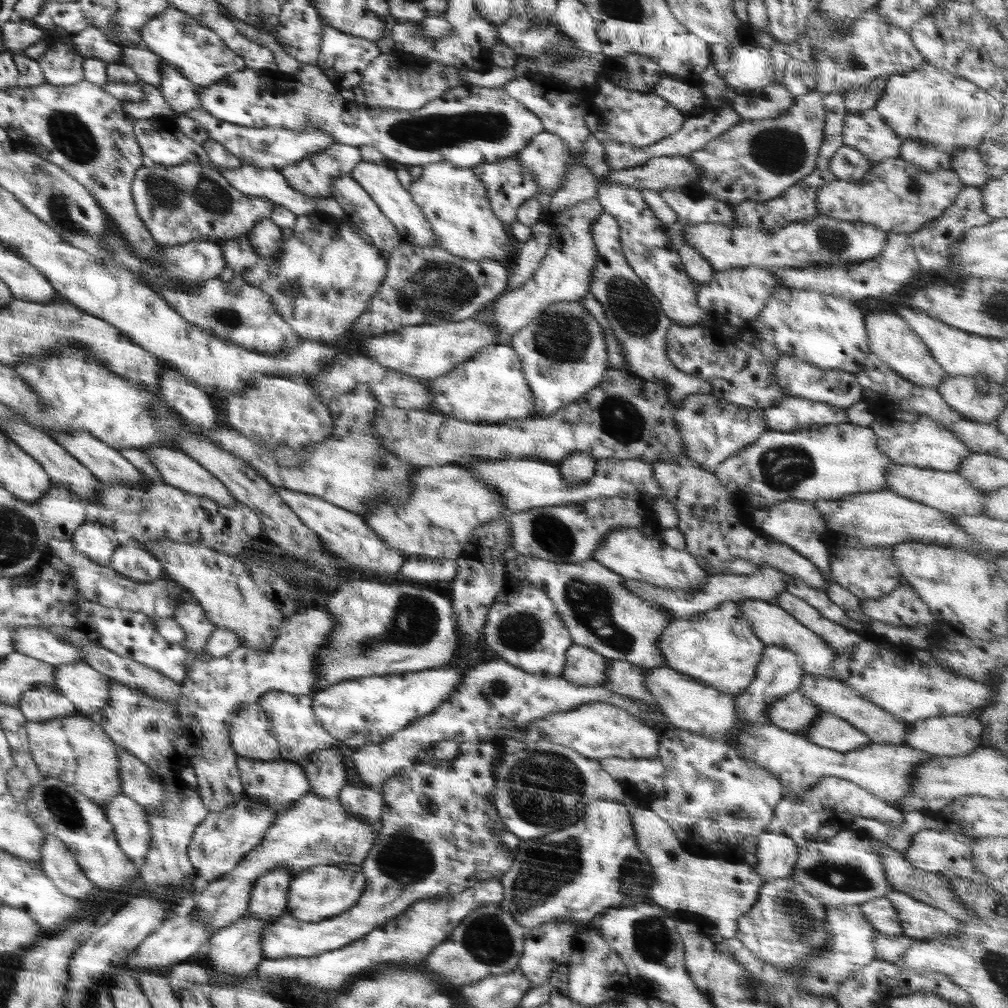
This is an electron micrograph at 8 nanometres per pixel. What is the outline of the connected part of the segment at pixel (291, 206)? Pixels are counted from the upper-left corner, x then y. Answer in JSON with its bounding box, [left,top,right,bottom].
[220,165,346,233]

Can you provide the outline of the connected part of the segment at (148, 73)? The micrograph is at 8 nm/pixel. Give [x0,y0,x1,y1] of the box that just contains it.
[119,47,165,87]

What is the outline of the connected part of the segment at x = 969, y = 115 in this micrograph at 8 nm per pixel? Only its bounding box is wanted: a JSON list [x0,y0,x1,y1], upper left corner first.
[875,62,1002,154]

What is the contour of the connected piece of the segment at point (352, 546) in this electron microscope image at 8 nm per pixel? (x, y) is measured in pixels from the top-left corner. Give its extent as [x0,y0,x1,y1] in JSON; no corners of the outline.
[275,487,407,573]

